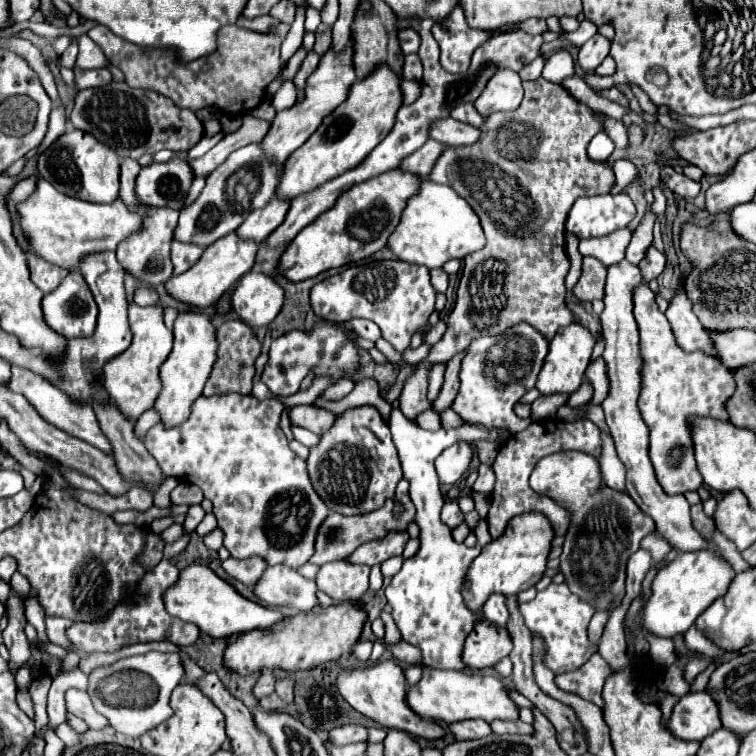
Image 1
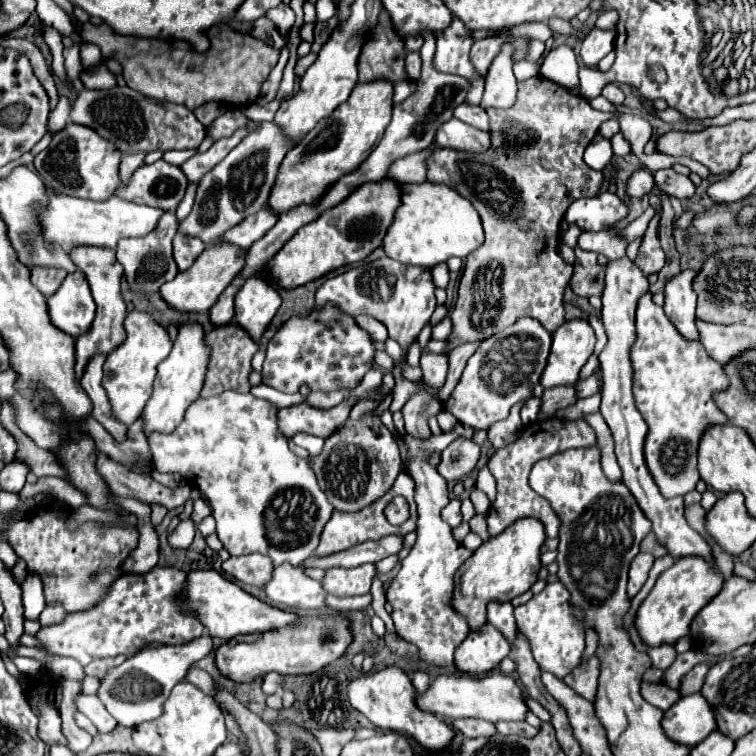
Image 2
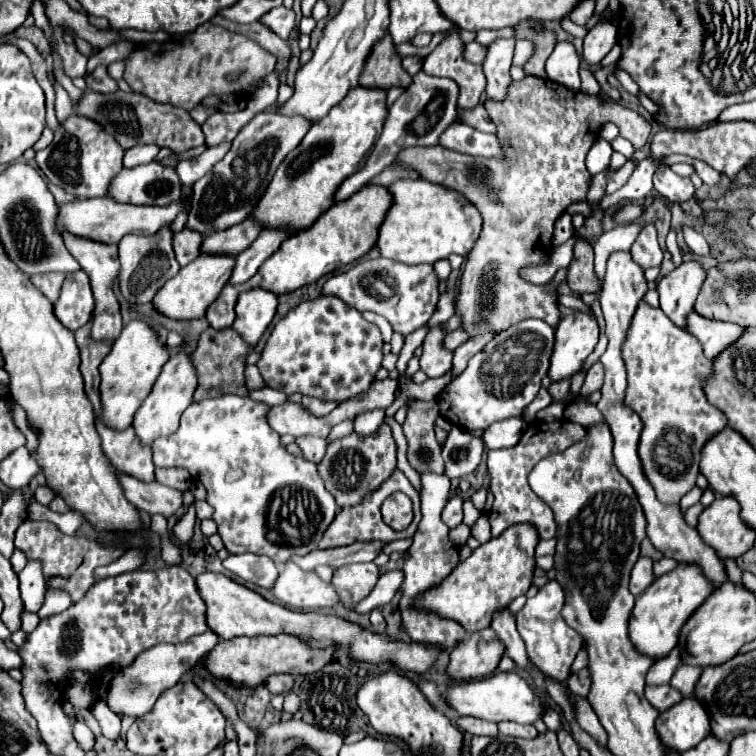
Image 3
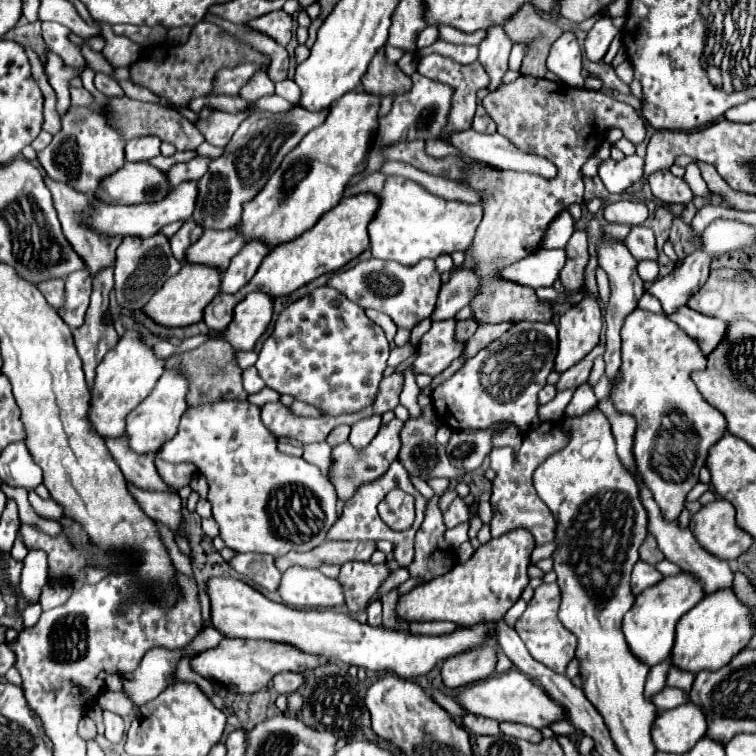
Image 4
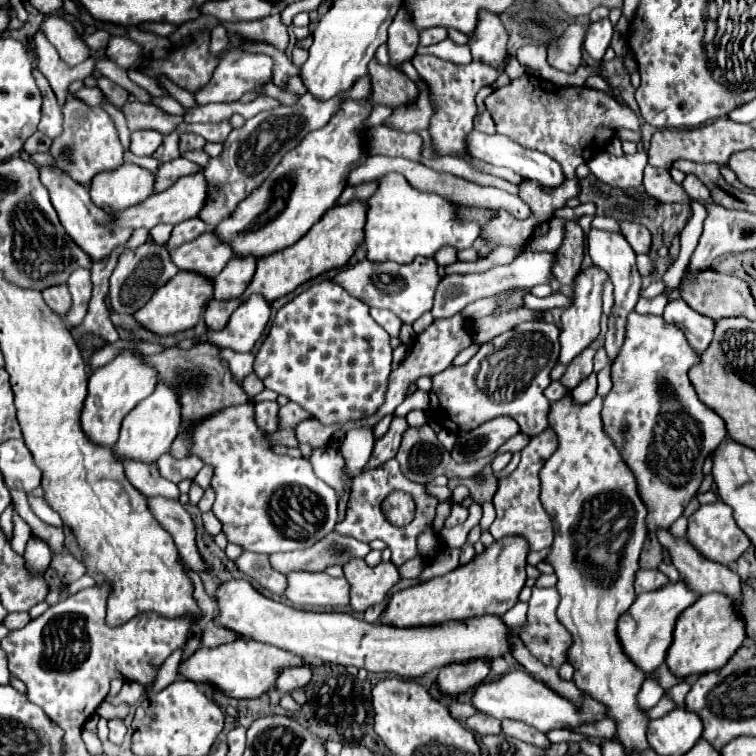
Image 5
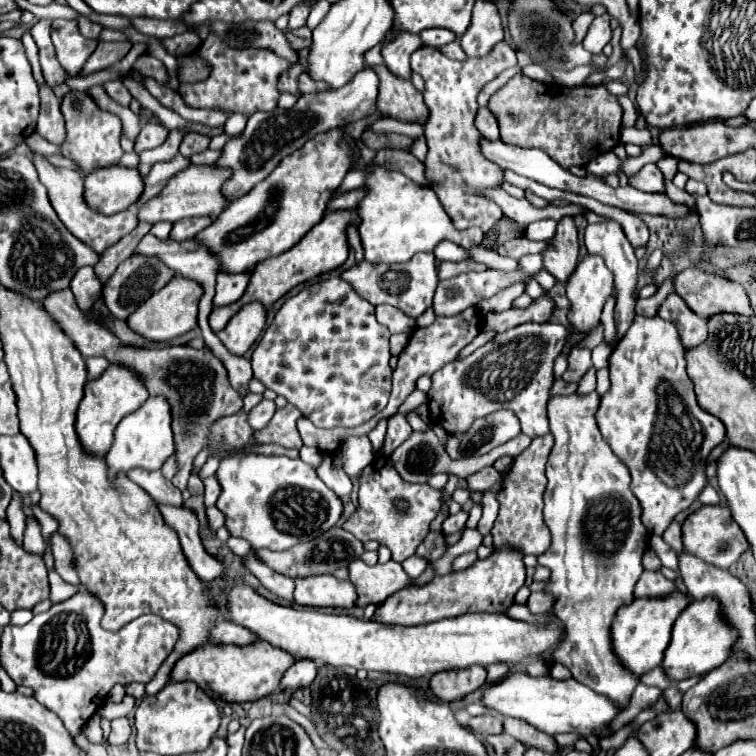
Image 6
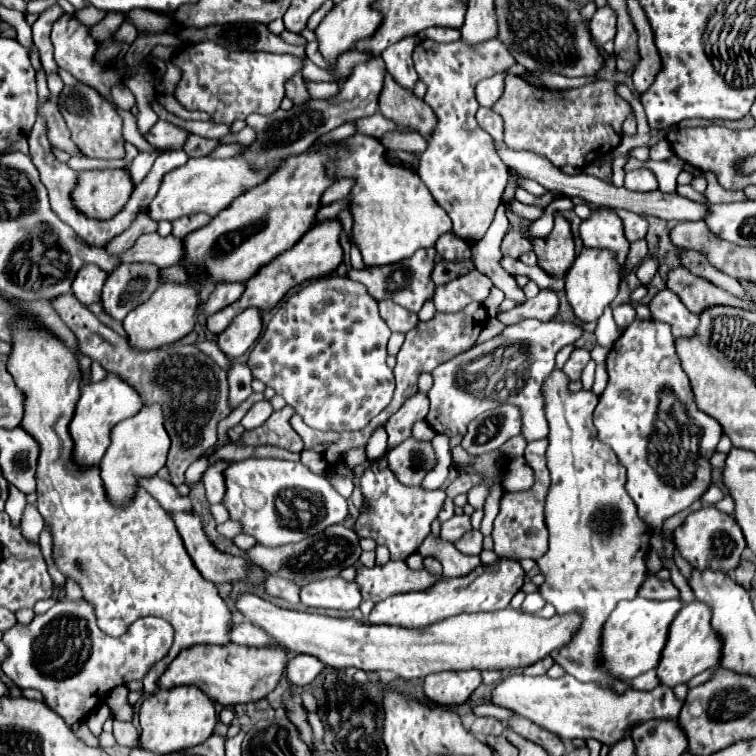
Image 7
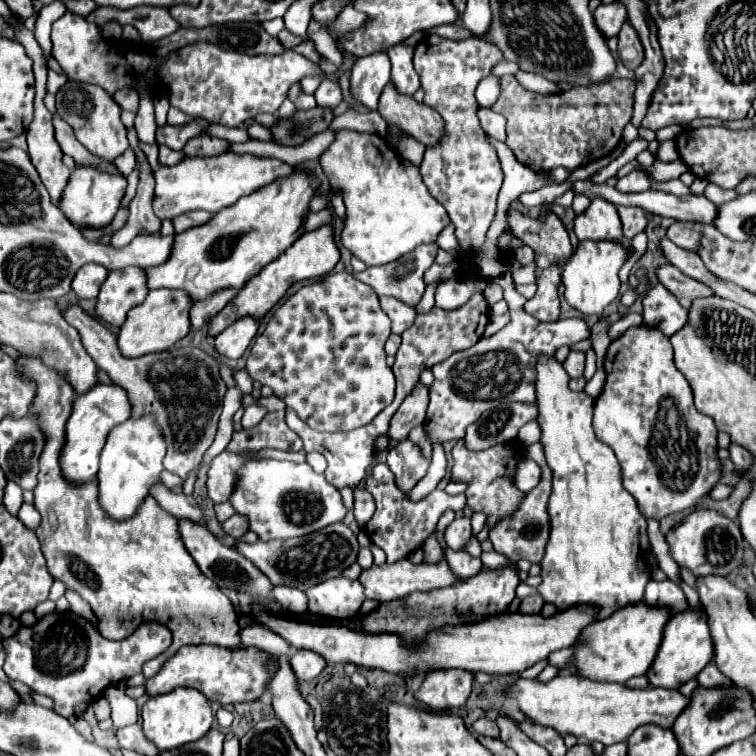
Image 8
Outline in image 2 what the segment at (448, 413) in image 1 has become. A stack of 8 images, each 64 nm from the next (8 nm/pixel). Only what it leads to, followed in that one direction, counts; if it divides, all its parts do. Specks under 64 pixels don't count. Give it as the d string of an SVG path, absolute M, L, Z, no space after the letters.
M442 409L436 417L440 428L445 432L451 431L458 422L450 412L444 409Z

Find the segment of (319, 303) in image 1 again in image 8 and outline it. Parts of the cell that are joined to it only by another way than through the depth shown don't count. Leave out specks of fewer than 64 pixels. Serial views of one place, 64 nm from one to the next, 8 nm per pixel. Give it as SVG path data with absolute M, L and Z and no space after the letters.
M420 244L408 256L400 256L392 264L366 268L364 272L354 272L358 280L370 284L378 296L396 296L408 306L416 306L424 294L424 272L434 264L438 244Z

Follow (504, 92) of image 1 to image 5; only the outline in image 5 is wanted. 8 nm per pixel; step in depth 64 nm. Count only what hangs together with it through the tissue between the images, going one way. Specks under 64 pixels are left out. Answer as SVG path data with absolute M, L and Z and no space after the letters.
M482 10L476 30L468 42L472 58L494 66L502 66L506 42L508 42L508 34L500 18L490 10Z

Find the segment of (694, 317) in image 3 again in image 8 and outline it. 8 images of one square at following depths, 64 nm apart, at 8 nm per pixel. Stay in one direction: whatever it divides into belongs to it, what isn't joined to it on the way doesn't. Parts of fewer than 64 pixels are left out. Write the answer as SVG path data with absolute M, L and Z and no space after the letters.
M662 284L650 286L642 296L642 324L658 328L664 336L680 330L686 318L686 308L682 308Z

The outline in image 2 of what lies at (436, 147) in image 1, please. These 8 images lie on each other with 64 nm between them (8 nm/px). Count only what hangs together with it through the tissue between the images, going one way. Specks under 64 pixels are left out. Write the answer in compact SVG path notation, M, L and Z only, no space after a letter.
M428 150L418 152L418 154L410 154L410 156L404 156L404 158L396 160L390 166L390 172L384 178L390 178L390 180L402 182L402 184L426 180L426 164L424 164L426 154L428 154Z

